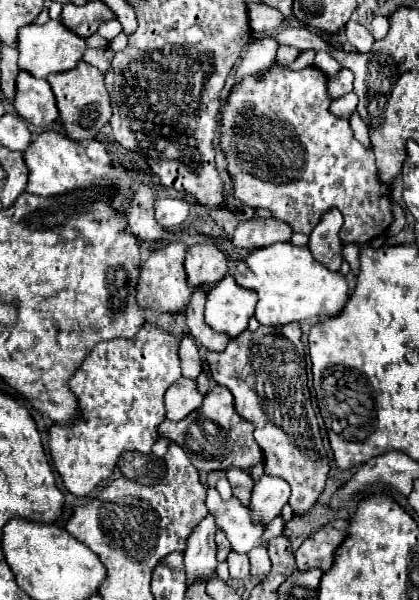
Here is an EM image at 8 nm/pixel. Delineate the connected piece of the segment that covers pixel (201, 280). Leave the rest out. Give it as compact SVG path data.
M206 239L186 249L184 267L186 267L188 283L192 287L198 287L198 285L210 287L228 273L228 259L218 249L214 239Z

